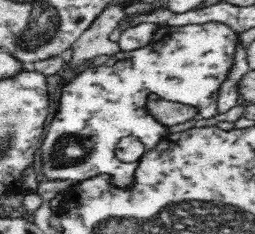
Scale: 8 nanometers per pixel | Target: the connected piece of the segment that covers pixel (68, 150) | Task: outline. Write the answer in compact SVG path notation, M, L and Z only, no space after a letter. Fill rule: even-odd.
M225 23L183 25L181 27L158 26L152 41L146 47L134 51L118 50L102 65L85 67L63 87L59 109L53 115L47 134L41 145L41 164L37 167L39 178L77 179L84 181L96 176L108 175L109 185L116 188L130 188L135 183L138 161L144 151L156 147L167 134L167 126L148 113L145 103L150 93L156 93L164 100L186 104L200 111L198 117L212 119L220 114L218 91L224 77L230 73L237 33Z

